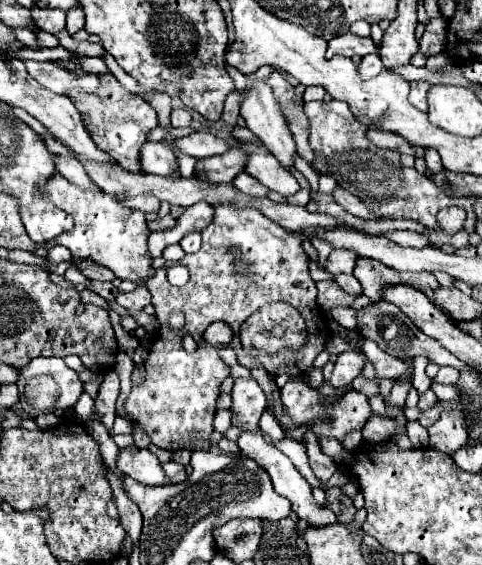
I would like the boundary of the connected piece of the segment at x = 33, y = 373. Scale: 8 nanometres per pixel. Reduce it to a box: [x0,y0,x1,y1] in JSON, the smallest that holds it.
[17,357,83,413]

